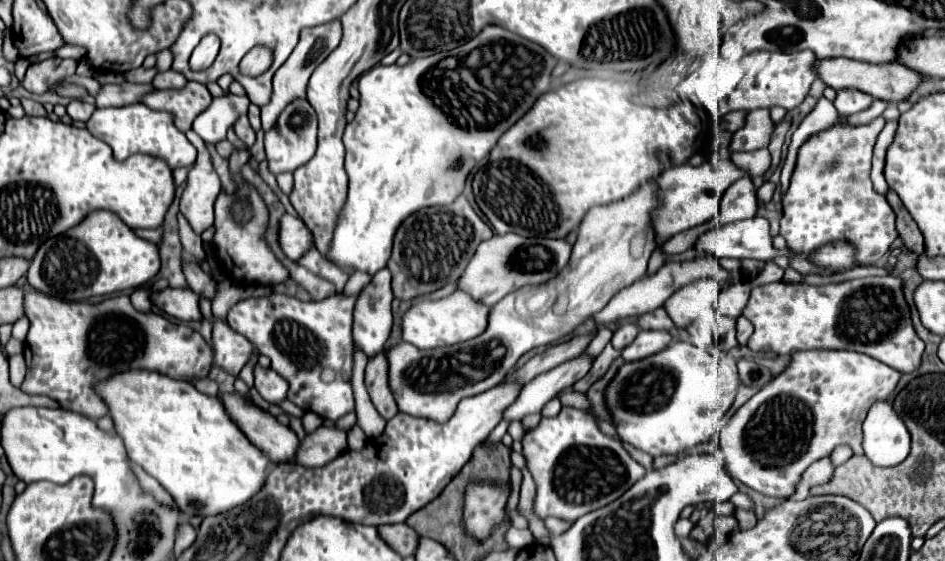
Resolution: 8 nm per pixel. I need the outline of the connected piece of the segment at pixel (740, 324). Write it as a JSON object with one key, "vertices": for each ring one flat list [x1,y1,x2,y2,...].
{"vertices":[[745,316,737,318,737,342,739,342,741,346,745,346,751,334,753,334,753,324,751,324]]}

